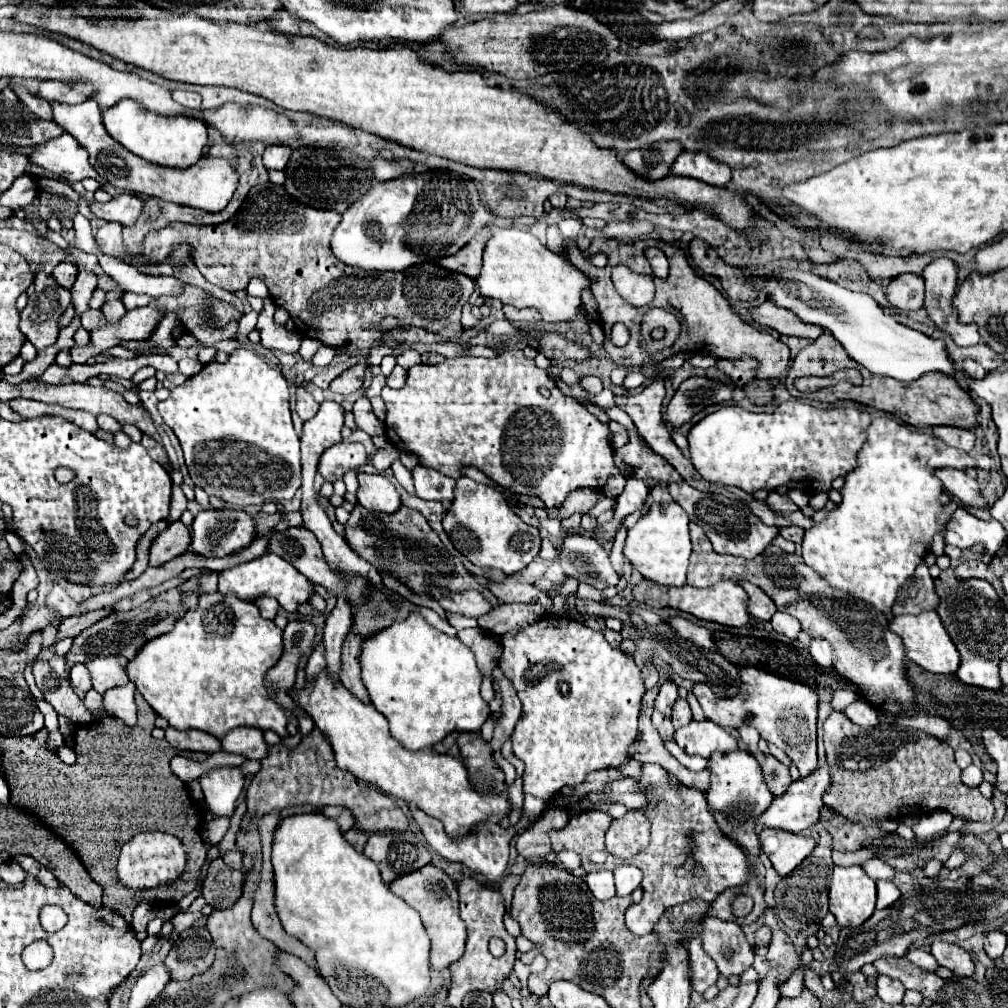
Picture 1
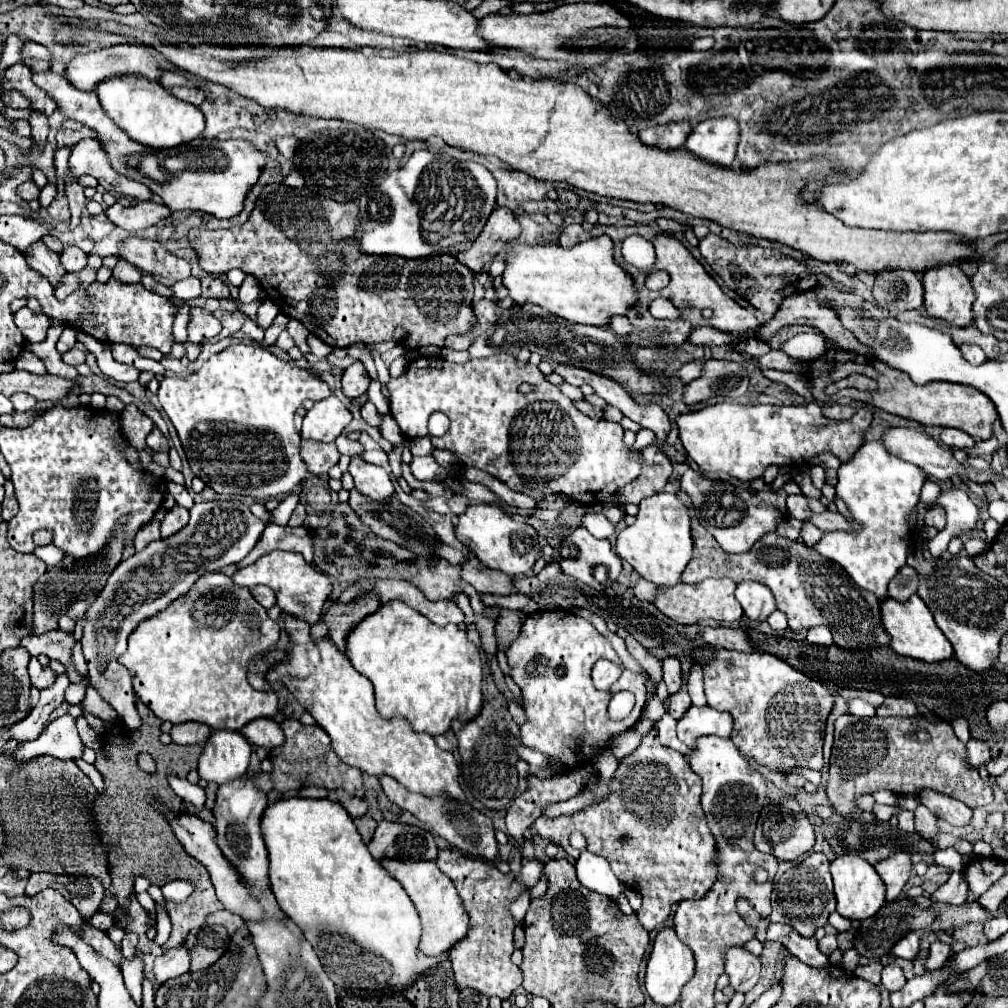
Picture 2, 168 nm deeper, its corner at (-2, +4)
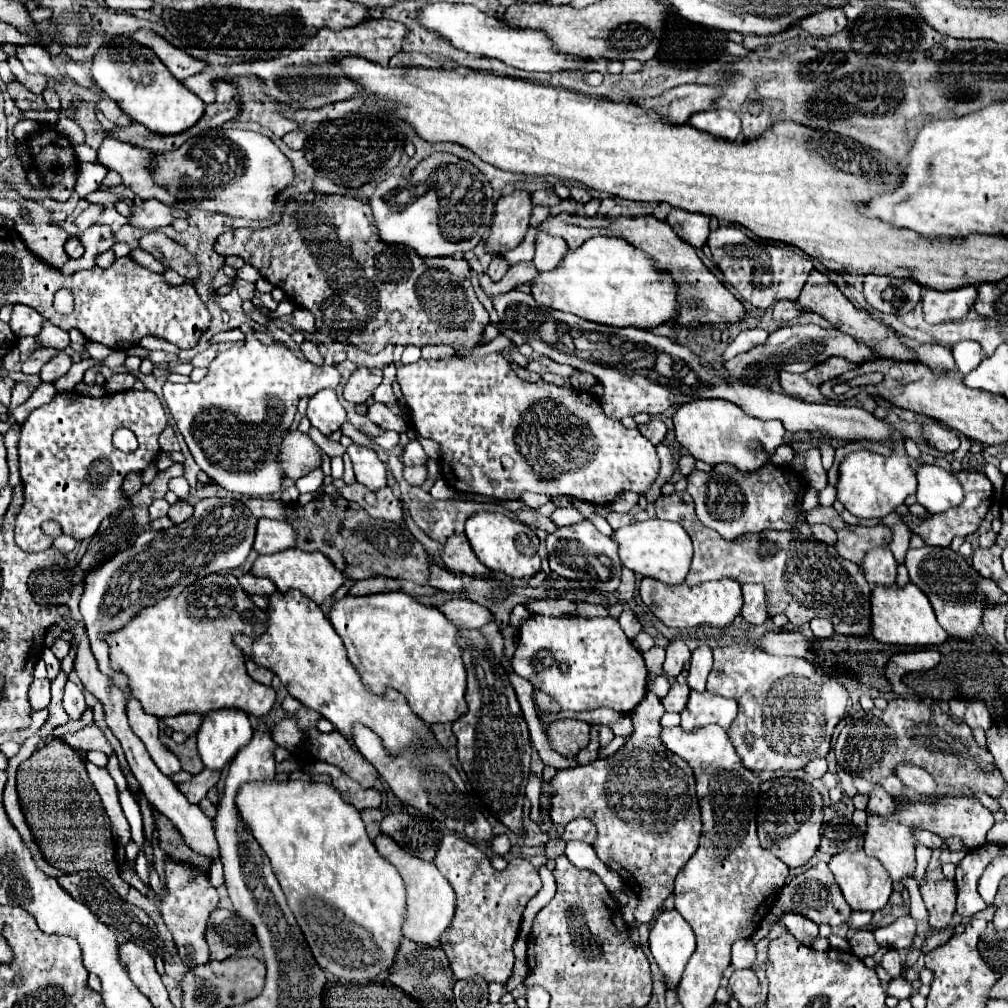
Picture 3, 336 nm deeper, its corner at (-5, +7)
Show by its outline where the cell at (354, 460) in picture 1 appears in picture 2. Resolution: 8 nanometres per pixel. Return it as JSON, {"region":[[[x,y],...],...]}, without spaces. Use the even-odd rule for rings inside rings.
{"region":[[[301,440],[301,460],[307,466],[307,472],[319,476],[329,472],[331,466],[339,462],[339,450],[331,444],[313,444],[313,440]]]}

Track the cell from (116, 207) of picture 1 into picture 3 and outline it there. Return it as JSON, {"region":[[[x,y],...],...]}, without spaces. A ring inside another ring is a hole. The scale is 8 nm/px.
{"region":[[[148,199],[140,207],[134,207],[134,205],[130,207],[128,225],[136,229],[144,229],[144,231],[154,231],[158,227],[170,225],[176,217],[186,217],[186,213],[182,209],[164,205],[156,199]]]}

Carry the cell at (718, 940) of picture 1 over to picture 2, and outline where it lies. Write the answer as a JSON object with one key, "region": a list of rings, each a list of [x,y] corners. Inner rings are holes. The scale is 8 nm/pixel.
{"region":[[[733,946],[727,950],[725,958],[725,972],[735,992],[749,992],[759,980],[761,962],[757,956],[749,954],[741,946]]]}

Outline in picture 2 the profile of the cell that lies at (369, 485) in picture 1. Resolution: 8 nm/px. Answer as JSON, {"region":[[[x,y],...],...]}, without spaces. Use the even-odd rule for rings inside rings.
{"region":[[[353,456],[349,474],[355,480],[355,488],[373,500],[385,500],[393,494],[393,482],[385,468],[365,462],[361,456]]]}

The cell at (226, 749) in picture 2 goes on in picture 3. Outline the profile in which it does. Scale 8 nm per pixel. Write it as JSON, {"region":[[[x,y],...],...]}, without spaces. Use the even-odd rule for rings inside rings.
{"region":[[[224,709],[224,713],[208,713],[208,717],[204,717],[204,725],[200,733],[196,735],[198,751],[204,767],[208,767],[210,771],[222,771],[236,757],[236,753],[248,745],[252,735],[254,731],[250,727],[248,717],[244,717],[244,713],[232,713],[230,709]]]}

